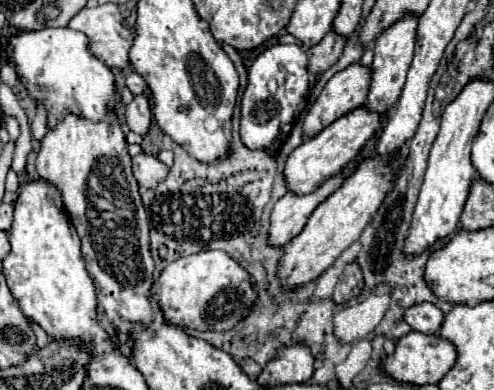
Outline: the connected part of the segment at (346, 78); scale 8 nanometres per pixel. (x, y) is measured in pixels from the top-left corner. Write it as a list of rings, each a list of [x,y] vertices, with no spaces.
[[[362,63],[348,65],[344,71],[336,73],[326,83],[320,97],[308,111],[304,119],[304,135],[306,137],[318,135],[338,117],[364,105],[370,81],[372,81],[372,69]]]

